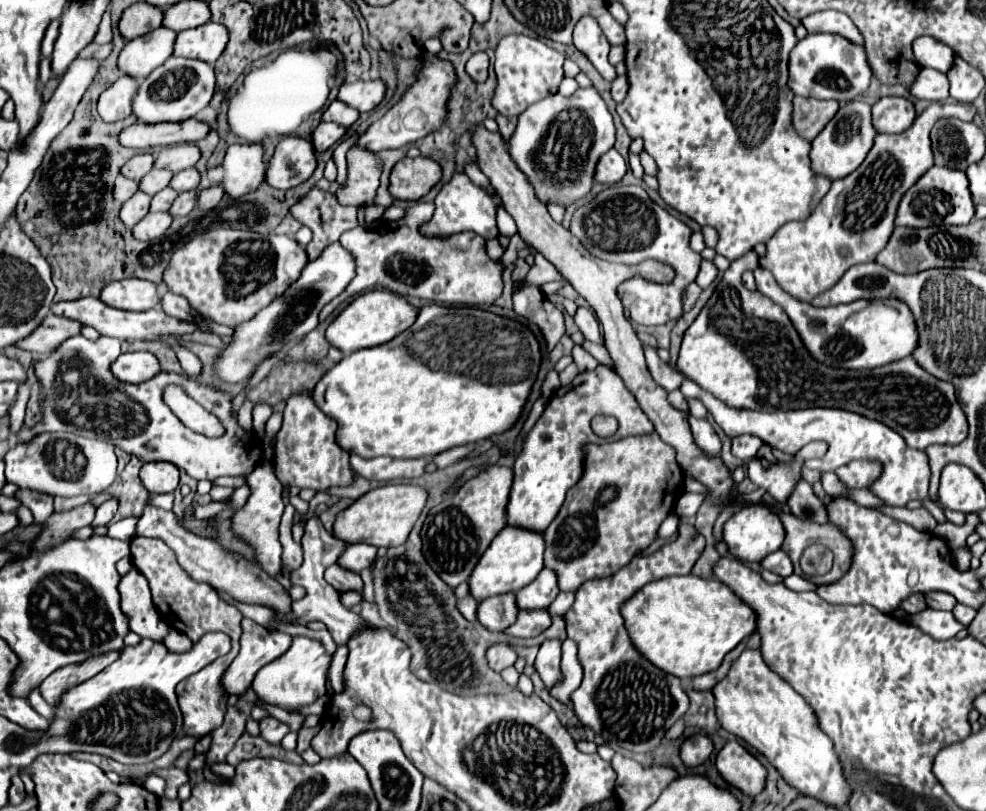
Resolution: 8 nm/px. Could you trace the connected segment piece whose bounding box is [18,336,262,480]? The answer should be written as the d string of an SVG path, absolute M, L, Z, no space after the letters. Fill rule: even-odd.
M72 336L58 350L34 364L38 380L46 386L48 394L44 400L46 422L34 428L24 428L18 434L18 442L28 442L40 432L68 430L74 434L104 440L124 452L140 458L142 462L172 462L196 480L216 480L220 476L246 476L254 470L262 458L262 440L256 434L244 432L236 424L236 416L230 414L230 398L222 392L204 388L188 378L174 372L160 372L152 380L142 384L124 384L112 378L108 366L120 356L120 340L102 336L98 342L90 342L84 336ZM168 384L180 384L190 398L194 398L204 410L214 412L214 416L224 424L224 436L208 438L186 428L178 416L164 404L164 388ZM64 392L68 398L64 400ZM64 410L68 410L70 420L64 422Z

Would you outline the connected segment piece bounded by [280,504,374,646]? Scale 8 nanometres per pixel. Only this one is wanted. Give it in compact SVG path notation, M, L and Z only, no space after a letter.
M320 504L316 508L316 512L308 522L306 522L306 530L302 536L302 548L304 548L304 562L298 570L294 570L290 574L292 584L300 584L306 590L306 596L292 602L292 612L286 616L280 616L282 620L288 622L296 622L296 624L308 624L312 620L320 620L326 624L328 632L332 634L336 646L344 646L348 642L348 636L354 636L356 632L360 632L360 628L374 628L374 624L366 622L362 616L358 616L356 612L344 608L340 604L340 594L328 586L328 582L324 580L324 568L328 568L328 564L334 564L336 558L342 554L342 550L346 548L344 542L336 540L320 522L319 515L326 509L325 505Z

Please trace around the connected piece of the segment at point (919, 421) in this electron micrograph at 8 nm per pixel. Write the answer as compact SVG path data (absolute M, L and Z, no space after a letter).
M746 252L738 260L730 264L718 282L712 298L702 308L698 318L686 330L682 348L678 354L676 370L682 372L692 382L706 388L712 396L728 404L730 408L748 408L758 412L774 412L774 410L796 410L796 408L844 408L852 412L860 412L862 416L874 418L896 430L910 448L926 450L932 444L960 444L968 436L968 422L958 404L954 386L950 382L942 382L922 370L912 358L896 360L892 364L872 368L872 370L840 370L818 364L800 342L790 318L786 312L774 304L768 296L750 292L744 288L740 276L744 270L758 268L758 254Z

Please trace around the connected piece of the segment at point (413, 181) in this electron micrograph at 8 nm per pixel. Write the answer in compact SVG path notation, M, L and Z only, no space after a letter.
M402 158L390 176L390 192L398 200L418 200L442 180L442 166L432 158Z

